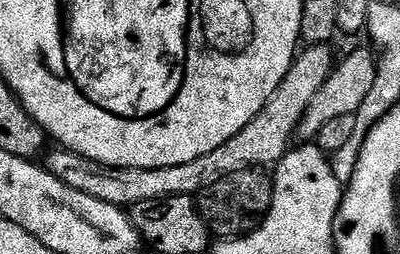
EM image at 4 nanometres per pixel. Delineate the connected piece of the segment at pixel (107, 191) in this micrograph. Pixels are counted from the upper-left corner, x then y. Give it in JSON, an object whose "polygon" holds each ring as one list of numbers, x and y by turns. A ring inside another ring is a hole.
{"polygon":[[329,45,305,47,294,59,289,75,283,77,279,89,275,89,275,93,267,101,265,108,243,130,235,133,231,141,223,141,223,145,207,153,207,157,187,161,187,165,171,165,159,169,135,169,134,167,108,167,74,151,53,149,57,151,51,152,50,150,44,156,43,166,51,173,51,177,57,177,59,181,63,181,63,185,71,185,71,189,79,193,87,193,87,197,95,197,99,201,122,209,134,207,139,201,155,201,176,195,196,196,203,189,215,185,215,181,223,181,223,177,231,173,272,168,289,154,291,150,289,142,295,139,301,118,307,113,319,89,323,89,323,85,333,74,335,70,333,49]]}

